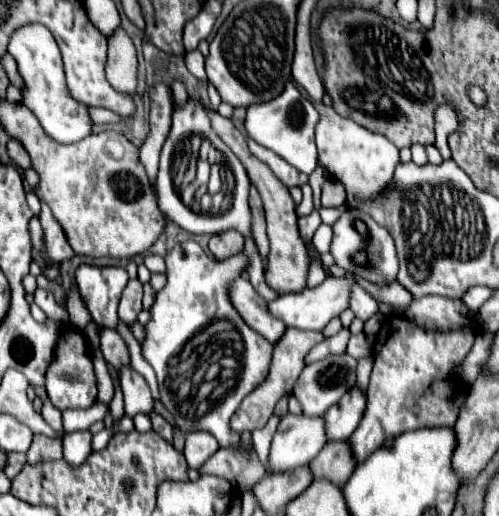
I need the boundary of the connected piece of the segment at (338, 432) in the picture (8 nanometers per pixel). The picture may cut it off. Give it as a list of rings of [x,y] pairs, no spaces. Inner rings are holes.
[[[352,386],[338,404],[326,412],[328,440],[346,440],[358,428],[366,410],[366,392]]]

